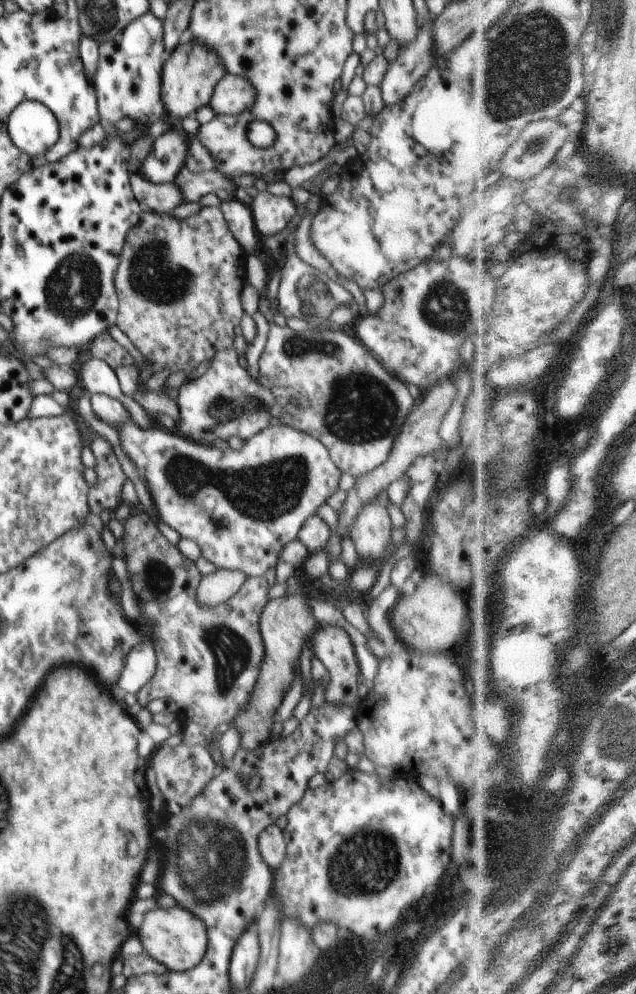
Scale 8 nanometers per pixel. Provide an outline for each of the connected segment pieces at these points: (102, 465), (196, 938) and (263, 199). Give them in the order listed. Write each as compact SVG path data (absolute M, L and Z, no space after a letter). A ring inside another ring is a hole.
M100 436L94 440L91 449L96 458L98 481L88 492L90 512L100 514L102 510L114 512L122 501L122 486L127 479L110 442Z
M180 905L172 908L156 907L144 915L140 927L133 931L140 936L145 954L164 964L168 971L188 972L191 968L196 968L208 950L205 924Z
M267 190L254 192L254 202L250 208L262 239L284 233L289 222L297 214L295 203L290 197L274 196Z

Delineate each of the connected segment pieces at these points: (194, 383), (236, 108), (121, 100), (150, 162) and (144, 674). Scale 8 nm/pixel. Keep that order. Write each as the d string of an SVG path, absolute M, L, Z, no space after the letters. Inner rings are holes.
M234 347L216 352L204 374L180 386L176 398L181 418L176 432L184 438L209 445L234 436L250 440L270 426L272 405L277 404L277 398L240 366L238 356Z
M226 73L216 84L209 105L216 116L239 115L254 106L254 98L256 90L246 78Z
M152 12L142 14L119 32L112 40L100 45L100 58L92 83L98 96L100 124L114 125L129 118L137 128L140 123L150 128L153 122L169 117L166 104L162 102L162 68L170 53L164 46L163 21Z
M171 129L158 136L138 172L143 170L144 178L153 183L175 183L176 176L186 162L188 137L184 131L178 129Z
M144 642L134 646L126 657L126 666L120 672L120 678L116 682L119 695L137 694L137 692L148 684L154 676L157 667L157 658L153 644Z

